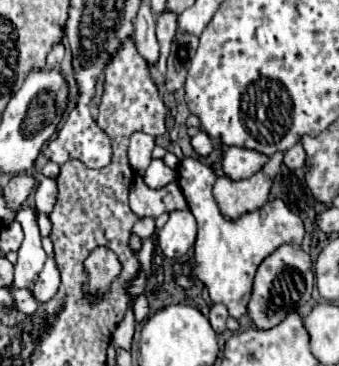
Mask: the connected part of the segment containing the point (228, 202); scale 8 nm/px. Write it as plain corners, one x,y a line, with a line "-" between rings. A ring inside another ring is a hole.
283,153
271,155
267,165
247,181
231,181
227,177
219,177
213,185
213,197
221,209
221,215
227,221
235,221
245,213
261,209
269,199
269,189
275,175
279,173
281,161

